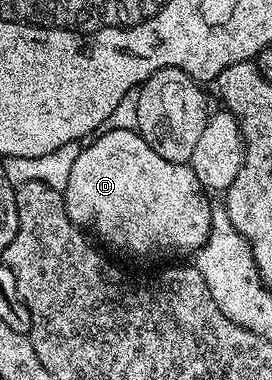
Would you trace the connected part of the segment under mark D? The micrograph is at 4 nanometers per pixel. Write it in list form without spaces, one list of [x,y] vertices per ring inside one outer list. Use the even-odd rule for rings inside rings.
[[[137,129],[108,132],[106,136],[101,136],[100,139],[97,139],[92,147],[82,148],[80,156],[76,156],[76,160],[70,169],[64,197],[66,199],[66,214],[73,220],[75,226],[82,227],[83,231],[89,232],[91,235],[99,234],[108,245],[115,246],[116,249],[123,250],[126,254],[135,254],[138,258],[150,258],[153,254],[158,253],[190,254],[190,256],[194,256],[197,255],[199,248],[206,243],[210,235],[212,202],[206,199],[208,197],[207,191],[203,189],[193,168],[184,162],[164,160],[164,156],[160,156],[160,152],[152,152],[152,148],[138,133]]]

